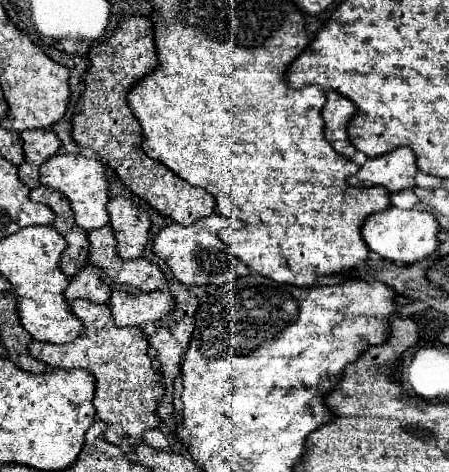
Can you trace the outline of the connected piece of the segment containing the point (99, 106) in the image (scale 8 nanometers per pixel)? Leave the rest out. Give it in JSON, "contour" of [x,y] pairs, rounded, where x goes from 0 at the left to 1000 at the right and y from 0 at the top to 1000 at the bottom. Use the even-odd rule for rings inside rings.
{"contour":[[[283,34],[238,89],[198,106],[198,123],[207,136],[189,165],[189,195],[167,229],[163,297],[176,309],[203,314],[212,326],[220,326],[225,343],[252,356],[296,411],[327,424],[363,458],[376,458],[408,479],[425,479],[448,462],[470,458],[479,449],[479,419],[461,403],[425,394],[354,339],[323,331],[314,314],[314,263],[283,220],[283,199],[354,136],[336,38]]]}

